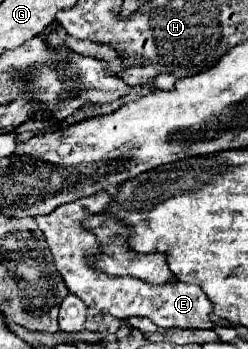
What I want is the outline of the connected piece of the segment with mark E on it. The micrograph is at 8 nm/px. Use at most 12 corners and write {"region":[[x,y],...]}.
{"region":[[98,192],[36,216],[68,290],[114,318],[160,328],[214,328],[196,284],[152,286],[108,276],[82,220],[104,214]]}

